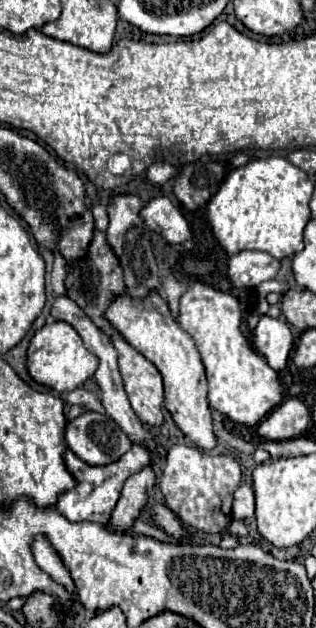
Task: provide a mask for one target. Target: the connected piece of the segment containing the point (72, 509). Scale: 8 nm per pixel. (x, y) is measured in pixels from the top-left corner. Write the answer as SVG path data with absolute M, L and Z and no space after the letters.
M134 444L118 462L108 464L108 466L88 466L72 450L68 450L66 452L66 466L74 474L74 478L78 480L78 486L60 496L60 500L56 504L56 510L60 514L64 514L70 522L90 520L90 522L106 526L108 520L110 520L110 514L112 514L112 510L114 510L114 506L120 498L120 490L122 490L126 478L132 476L134 472L140 472L142 468L146 468L150 464L152 464L150 462L150 452L140 444Z

